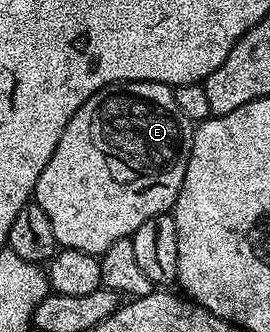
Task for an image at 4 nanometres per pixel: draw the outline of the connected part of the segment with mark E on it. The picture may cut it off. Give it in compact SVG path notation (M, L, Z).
M115 82L114 85L106 86L103 90L88 96L88 100L84 100L84 104L72 116L72 120L68 120L68 128L64 128L64 136L60 136L60 144L56 144L56 152L52 152L52 160L48 160L44 172L40 172L40 180L36 180L34 189L33 201L37 202L40 208L44 208L48 215L48 220L52 223L52 236L56 236L59 247L63 250L79 250L101 256L105 250L112 248L112 244L116 244L116 240L133 236L136 228L144 224L144 220L152 220L152 216L171 213L174 201L184 184L184 172L195 129L195 123L190 122L188 116L184 116L184 112L180 112L176 105L173 89L162 82Z

